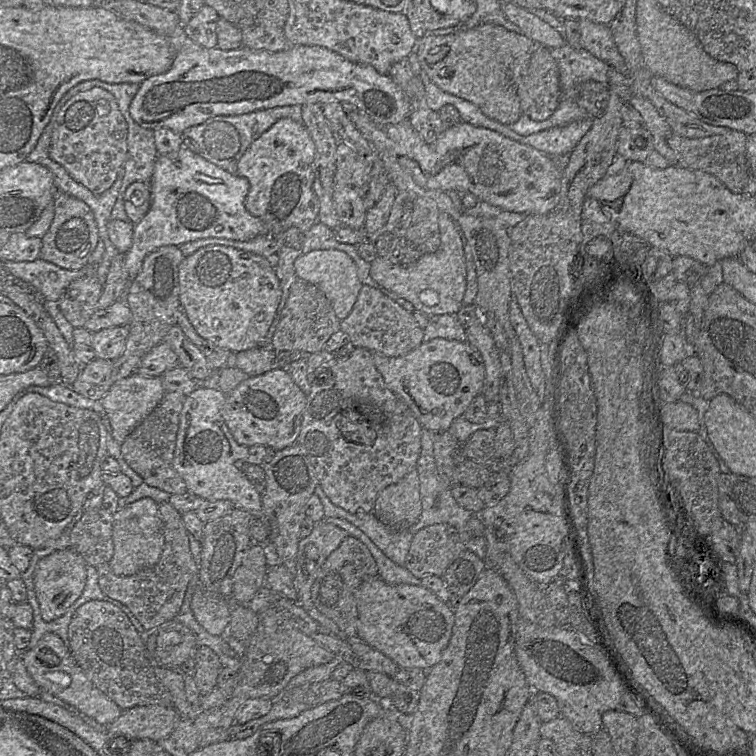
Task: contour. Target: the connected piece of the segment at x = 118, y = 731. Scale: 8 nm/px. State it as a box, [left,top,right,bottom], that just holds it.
[108,706,180,742]

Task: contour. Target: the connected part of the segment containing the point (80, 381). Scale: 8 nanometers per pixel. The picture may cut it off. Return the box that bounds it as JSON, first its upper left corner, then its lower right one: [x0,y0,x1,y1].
[70,357,113,400]

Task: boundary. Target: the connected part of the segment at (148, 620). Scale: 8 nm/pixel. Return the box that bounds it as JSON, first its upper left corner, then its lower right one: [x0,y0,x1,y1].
[97,501,198,632]

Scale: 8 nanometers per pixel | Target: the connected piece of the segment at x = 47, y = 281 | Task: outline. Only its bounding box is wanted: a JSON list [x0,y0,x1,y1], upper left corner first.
[3,258,85,302]

